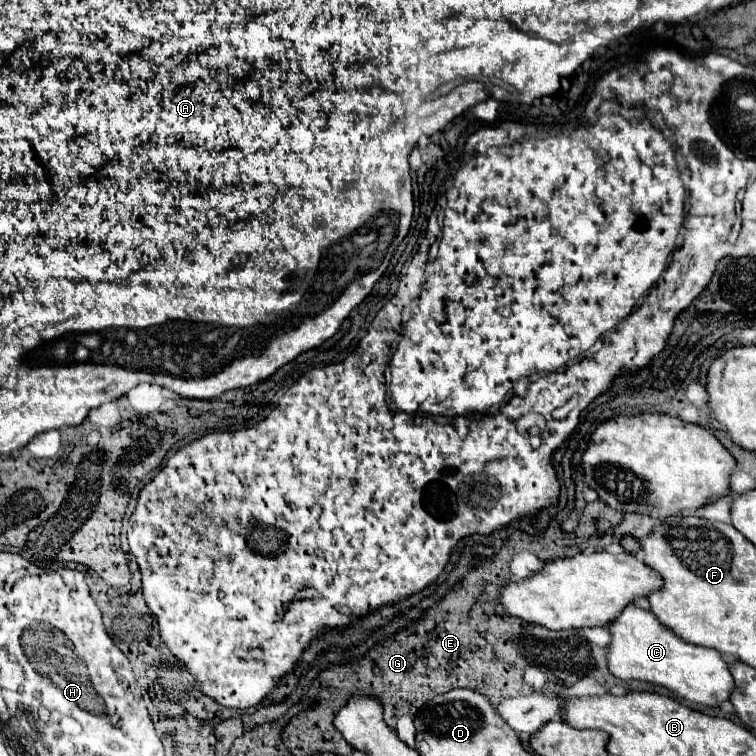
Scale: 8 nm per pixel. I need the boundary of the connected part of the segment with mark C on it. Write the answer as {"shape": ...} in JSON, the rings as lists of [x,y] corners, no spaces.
{"shape":[[[627,604],[623,612],[607,624],[607,628],[611,634],[611,644],[607,646],[607,668],[615,678],[645,680],[671,690],[679,698],[705,706],[717,706],[729,698],[733,676],[729,674],[723,656],[713,648],[683,644],[671,630],[661,626],[651,612]]]}

